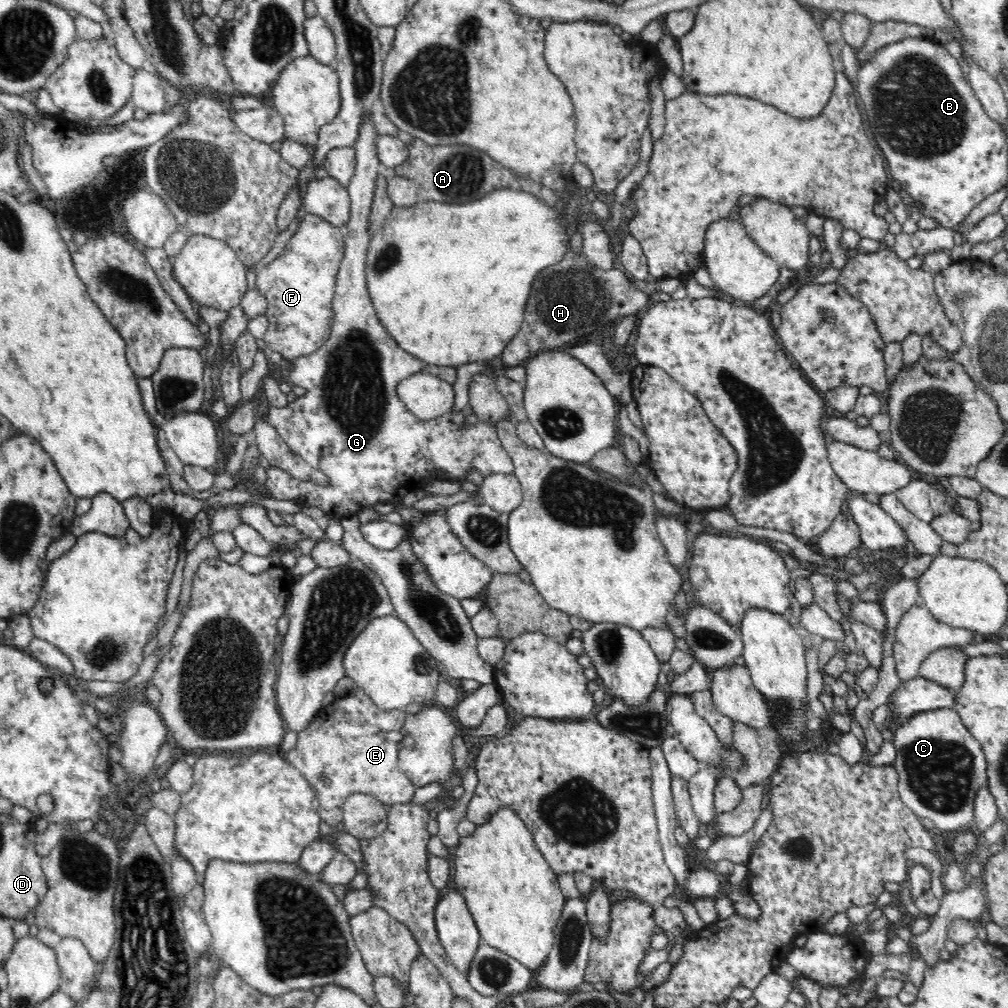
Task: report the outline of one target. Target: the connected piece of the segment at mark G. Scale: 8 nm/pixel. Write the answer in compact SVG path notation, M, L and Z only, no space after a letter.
M366 113L362 117L359 135L353 146L356 157L355 172L347 187L351 202L350 218L344 225L344 259L337 275L332 309L334 311L332 331L326 343L322 344L316 352L290 360L287 376L289 384L301 386L308 392L286 407L265 407L268 409L265 416L267 421L274 426L290 450L325 476L326 482L316 483L316 481L289 478L284 476L277 466L271 466L266 470L268 480L265 482L265 487L255 478L252 480L254 493L268 496L263 492L270 492L271 496L278 500L294 500L302 506L316 506L329 517L336 519L358 515L378 502L393 504L396 507L398 498L408 494L411 488L424 487L437 476L462 480L472 468L479 470L484 476L514 475L514 463L506 449L502 447L493 426L480 420L475 425L466 426L462 412L453 410L447 416L434 420L420 420L412 411L408 411L397 396L398 382L402 378L408 378L410 374L420 372L423 360L411 356L400 348L392 336L389 336L376 315L368 291L365 271L371 236L369 216L374 188L376 188L376 176L379 174L378 168L381 163L376 152L376 136L379 134L372 121L372 113Z

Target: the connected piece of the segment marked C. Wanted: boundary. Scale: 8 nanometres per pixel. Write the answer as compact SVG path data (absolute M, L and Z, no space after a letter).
M936 708L906 718L892 740L898 755L893 763L899 777L898 793L906 807L918 817L932 821L940 830L974 826L976 794L987 782L988 762L983 749L965 727L954 708Z

